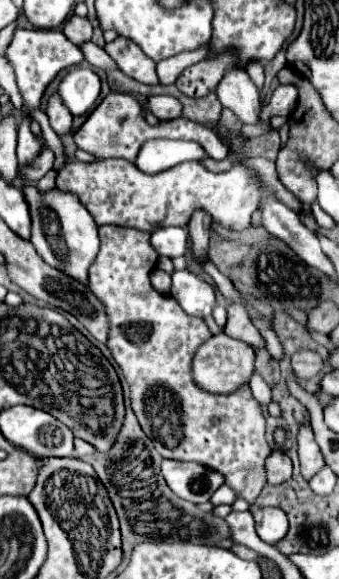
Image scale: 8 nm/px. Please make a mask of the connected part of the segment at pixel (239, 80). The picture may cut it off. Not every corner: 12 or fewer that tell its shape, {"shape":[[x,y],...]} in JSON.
{"shape":[[226,73],[216,87],[246,125],[260,123],[260,95],[248,73]]}

